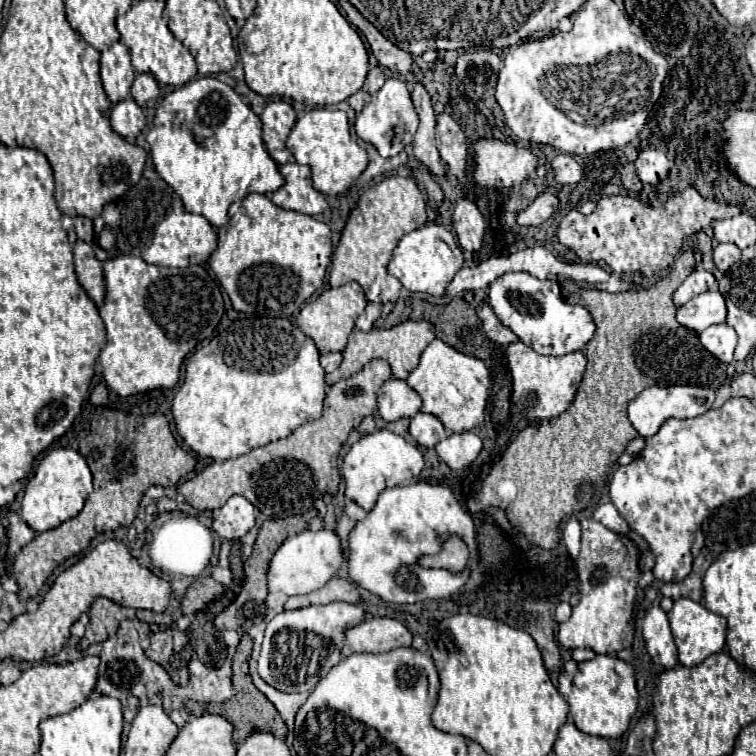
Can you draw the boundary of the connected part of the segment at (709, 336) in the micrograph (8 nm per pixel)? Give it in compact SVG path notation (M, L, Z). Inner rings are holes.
M726 323L712 325L700 333L700 343L706 351L710 351L714 357L718 357L724 363L730 363L734 357L734 349L738 343L738 335L732 327Z

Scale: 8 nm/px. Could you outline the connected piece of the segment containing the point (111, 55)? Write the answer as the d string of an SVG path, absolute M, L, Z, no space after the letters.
M116 41L106 53L102 53L100 77L104 91L112 103L118 103L130 95L136 73L130 65L130 53L122 41Z

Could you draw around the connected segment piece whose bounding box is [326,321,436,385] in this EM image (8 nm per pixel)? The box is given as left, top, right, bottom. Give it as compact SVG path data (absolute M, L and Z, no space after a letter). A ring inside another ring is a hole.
M404 321L404 323L400 323L400 325L392 327L392 329L380 329L380 331L372 329L372 331L368 331L368 333L354 329L354 331L350 333L348 347L346 347L344 353L342 353L342 355L344 355L342 365L340 365L336 371L332 371L332 373L326 375L326 383L328 383L328 385L334 385L336 381L346 379L346 377L358 373L358 371L360 371L368 361L372 361L372 359L384 359L384 361L388 361L396 379L408 379L408 375L410 375L410 373L414 371L414 367L418 365L418 359L420 359L420 355L424 353L426 345L428 345L430 341L434 341L434 337L436 337L436 335L434 335L434 325L428 323L428 321Z

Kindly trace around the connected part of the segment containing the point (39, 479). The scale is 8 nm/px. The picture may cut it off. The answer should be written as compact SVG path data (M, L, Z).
M52 449L42 457L34 477L26 485L20 517L26 521L26 525L30 525L30 529L34 529L34 533L56 529L58 525L76 517L82 511L90 491L92 473L86 459L74 449Z

